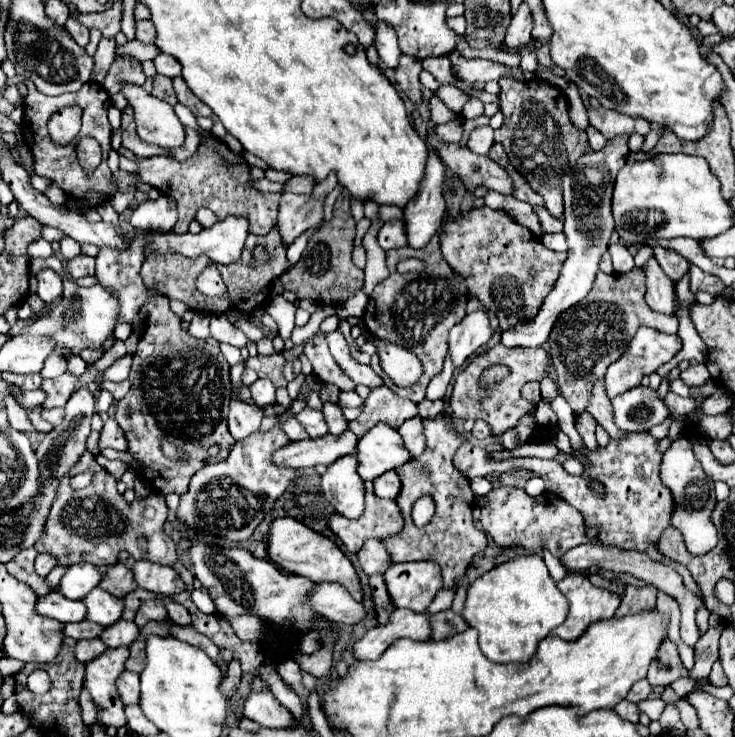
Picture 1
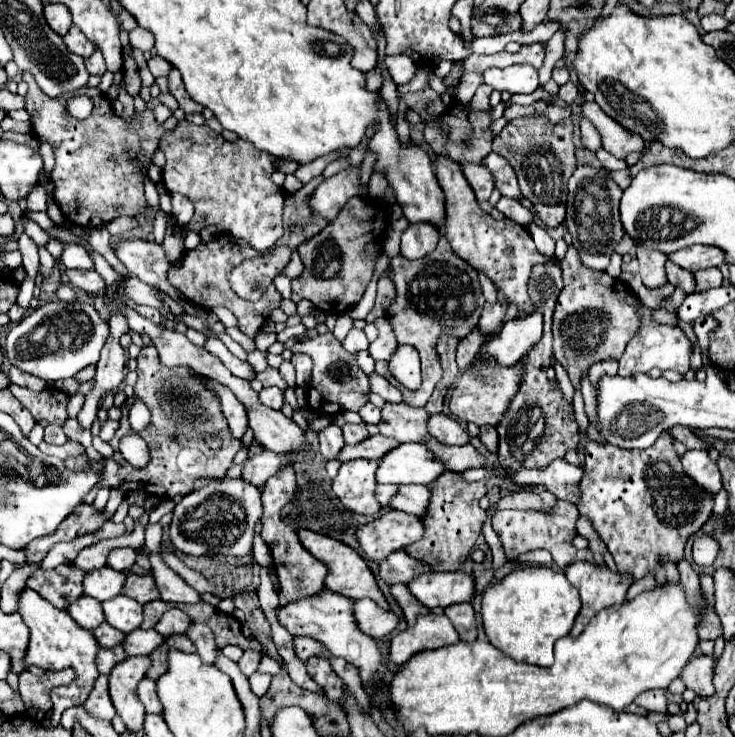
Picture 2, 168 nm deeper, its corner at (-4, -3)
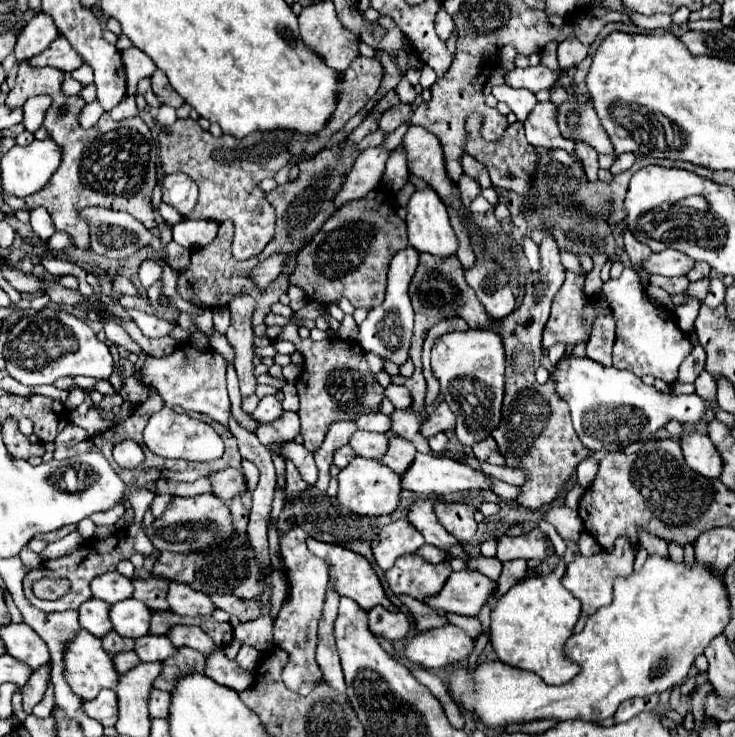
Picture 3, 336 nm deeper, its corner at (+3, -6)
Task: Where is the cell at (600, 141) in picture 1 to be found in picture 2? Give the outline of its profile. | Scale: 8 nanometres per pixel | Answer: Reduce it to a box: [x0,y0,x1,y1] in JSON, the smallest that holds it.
[596,149,628,171]

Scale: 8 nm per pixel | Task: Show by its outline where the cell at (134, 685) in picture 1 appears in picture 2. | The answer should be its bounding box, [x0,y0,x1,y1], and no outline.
[138,679,162,713]

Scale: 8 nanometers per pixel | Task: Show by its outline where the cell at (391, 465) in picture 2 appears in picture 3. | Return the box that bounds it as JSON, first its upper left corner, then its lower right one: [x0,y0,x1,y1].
[401,452,489,496]

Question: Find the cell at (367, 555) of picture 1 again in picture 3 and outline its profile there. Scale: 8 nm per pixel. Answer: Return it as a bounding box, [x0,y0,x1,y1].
[385,554,451,600]

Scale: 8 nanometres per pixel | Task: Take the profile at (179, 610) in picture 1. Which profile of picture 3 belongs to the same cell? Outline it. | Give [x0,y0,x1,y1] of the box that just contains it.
[205,650,253,692]

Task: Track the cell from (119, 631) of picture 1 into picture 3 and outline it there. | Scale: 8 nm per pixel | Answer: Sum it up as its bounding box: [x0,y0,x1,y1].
[135,636,175,662]

